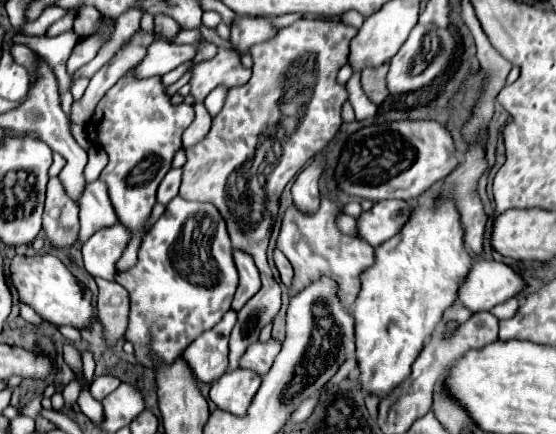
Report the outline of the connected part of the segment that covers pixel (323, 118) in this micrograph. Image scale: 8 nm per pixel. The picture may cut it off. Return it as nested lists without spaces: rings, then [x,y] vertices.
[[[301,18],[288,28],[282,28],[276,38],[264,44],[256,44],[250,54],[254,58],[252,78],[238,88],[230,88],[224,108],[212,118],[212,128],[202,142],[186,150],[186,164],[182,168],[180,196],[194,202],[212,202],[224,216],[232,240],[232,248],[252,254],[260,276],[262,288],[252,296],[246,306],[238,312],[238,322],[230,336],[230,370],[238,368],[238,362],[246,348],[258,340],[264,324],[272,322],[280,310],[280,284],[274,280],[268,262],[268,244],[254,244],[266,240],[272,232],[272,224],[278,216],[278,200],[284,186],[308,164],[308,160],[326,148],[326,144],[336,136],[342,126],[342,106],[348,100],[346,86],[336,82],[338,70],[348,62],[348,44],[356,36],[354,26],[346,26],[340,20]]]

